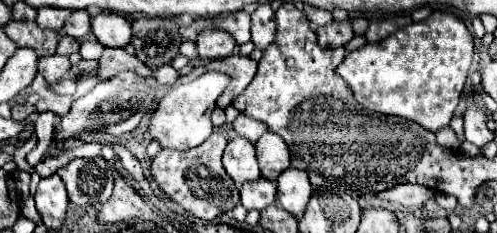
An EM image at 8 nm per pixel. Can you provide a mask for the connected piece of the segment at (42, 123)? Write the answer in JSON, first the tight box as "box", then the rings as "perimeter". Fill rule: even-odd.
{"box":[26,113,54,167],"perimeter":[[[40,113],[36,125],[36,135],[38,135],[38,145],[26,155],[26,161],[36,167],[36,159],[44,159],[50,143],[52,143],[52,135],[54,135],[54,113]]]}

